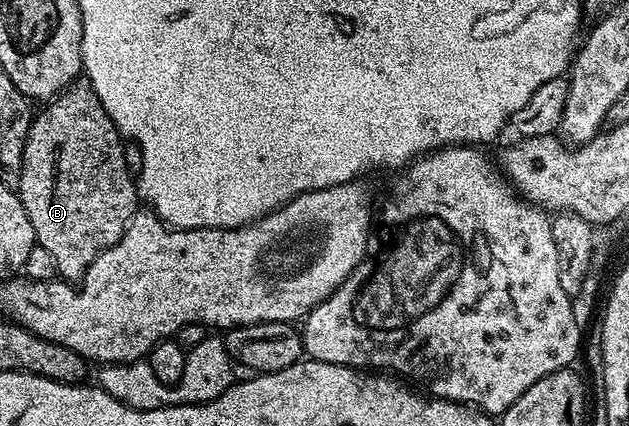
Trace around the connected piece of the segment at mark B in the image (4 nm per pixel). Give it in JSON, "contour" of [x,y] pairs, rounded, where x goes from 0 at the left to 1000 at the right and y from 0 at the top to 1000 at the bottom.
{"contour":[[[113,192],[97,221],[68,249],[73,251],[48,279],[25,453],[38,479],[38,498],[45,498],[45,516],[51,516],[56,570],[68,577],[87,613],[91,650],[129,657],[146,610],[191,563],[207,509],[216,500],[223,474],[216,418],[203,404],[203,385],[197,385],[197,326],[178,291],[172,263],[165,263],[141,192]]]}

